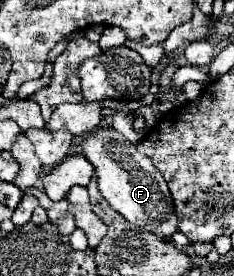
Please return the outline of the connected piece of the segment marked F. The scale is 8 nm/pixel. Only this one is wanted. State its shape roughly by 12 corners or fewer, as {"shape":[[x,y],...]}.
{"shape":[[112,127],[84,139],[100,193],[162,239],[178,231],[168,183]]}

